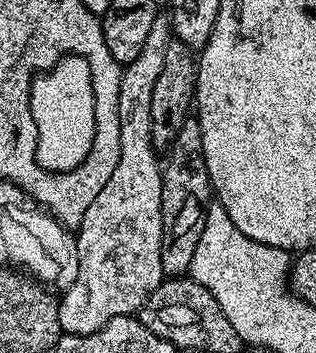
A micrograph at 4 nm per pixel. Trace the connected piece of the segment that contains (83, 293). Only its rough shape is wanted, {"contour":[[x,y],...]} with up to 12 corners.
{"contour":[[159,16],[122,66],[120,161],[76,231],[67,334],[141,310],[164,280],[152,88]]}

